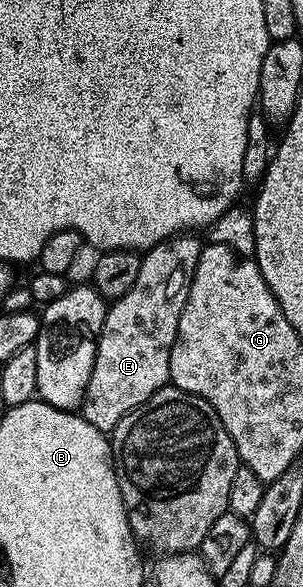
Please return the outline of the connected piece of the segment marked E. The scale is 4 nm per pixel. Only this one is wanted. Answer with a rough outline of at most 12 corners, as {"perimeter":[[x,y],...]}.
{"perimeter":[[197,237],[109,303],[82,418],[113,432],[170,382]]}

